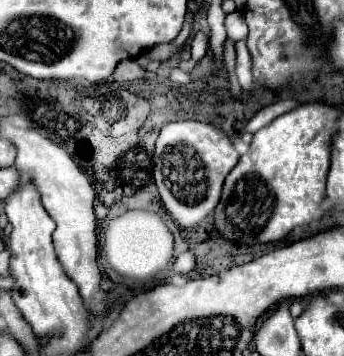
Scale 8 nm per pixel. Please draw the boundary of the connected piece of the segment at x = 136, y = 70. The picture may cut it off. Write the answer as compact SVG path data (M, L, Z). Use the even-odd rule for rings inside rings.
M125 59L125 61L121 61L117 67L115 67L115 71L113 71L113 75L109 77L109 81L133 81L133 79L139 79L139 77L143 77L143 69L137 65L137 61L135 59Z

